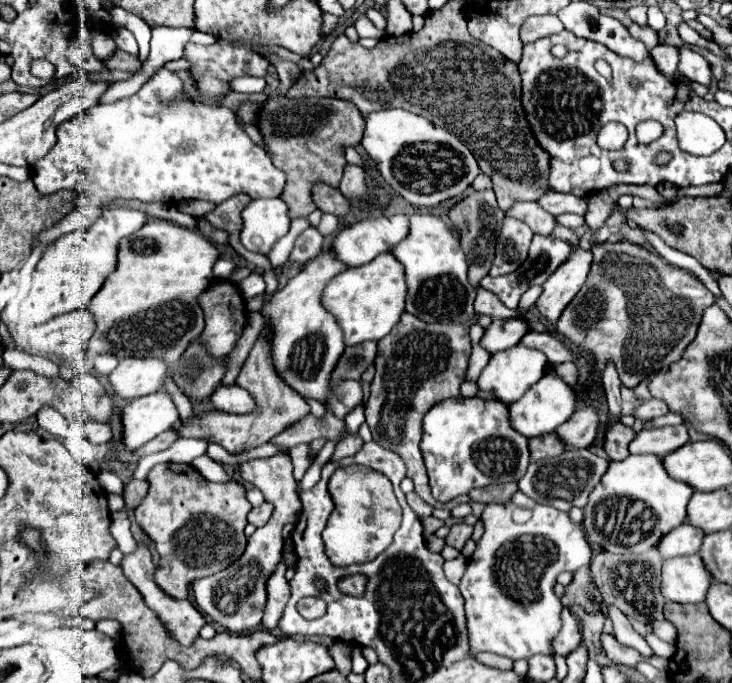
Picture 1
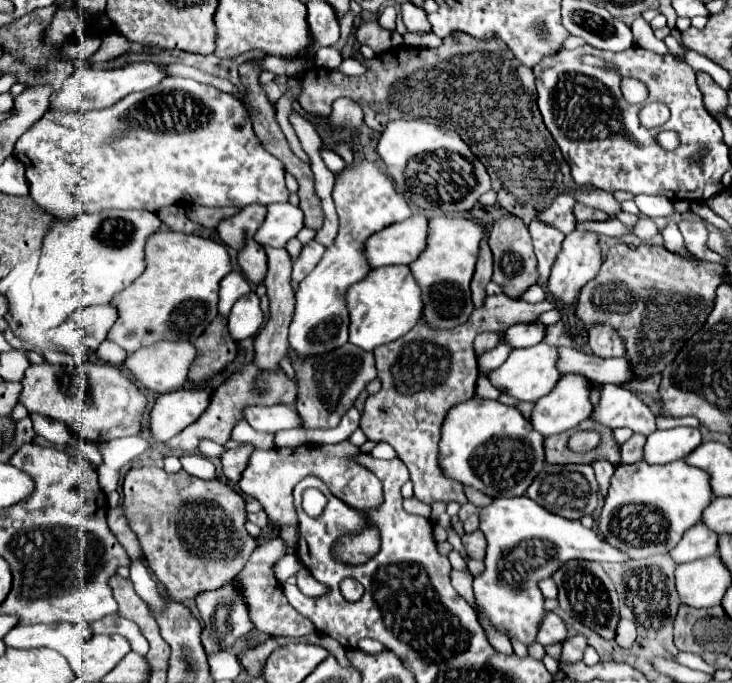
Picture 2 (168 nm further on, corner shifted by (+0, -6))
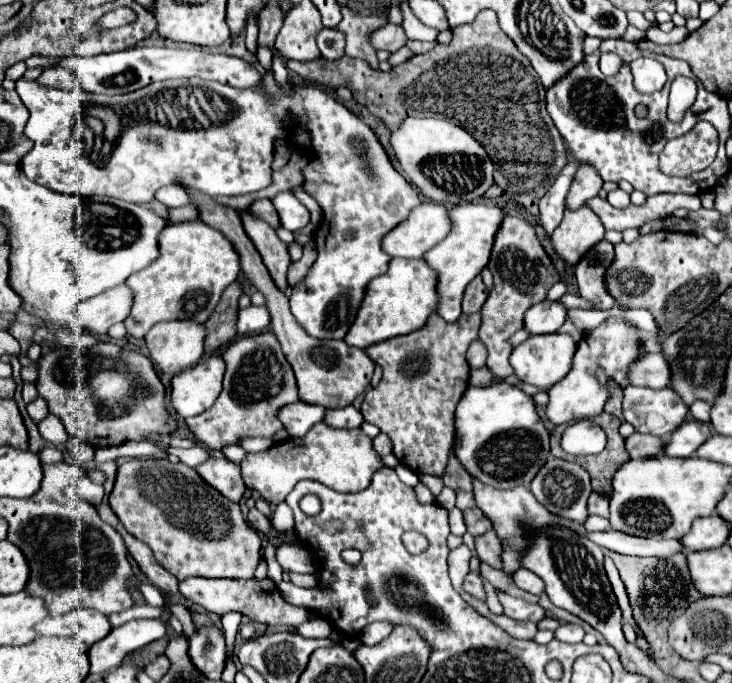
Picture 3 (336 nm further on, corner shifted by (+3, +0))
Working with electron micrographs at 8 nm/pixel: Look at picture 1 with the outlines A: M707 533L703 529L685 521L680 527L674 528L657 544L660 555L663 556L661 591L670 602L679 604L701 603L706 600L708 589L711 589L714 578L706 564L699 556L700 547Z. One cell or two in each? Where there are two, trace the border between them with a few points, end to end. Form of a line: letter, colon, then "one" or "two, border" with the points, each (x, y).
A: two, border (698, 555), (686, 554), (664, 559)

